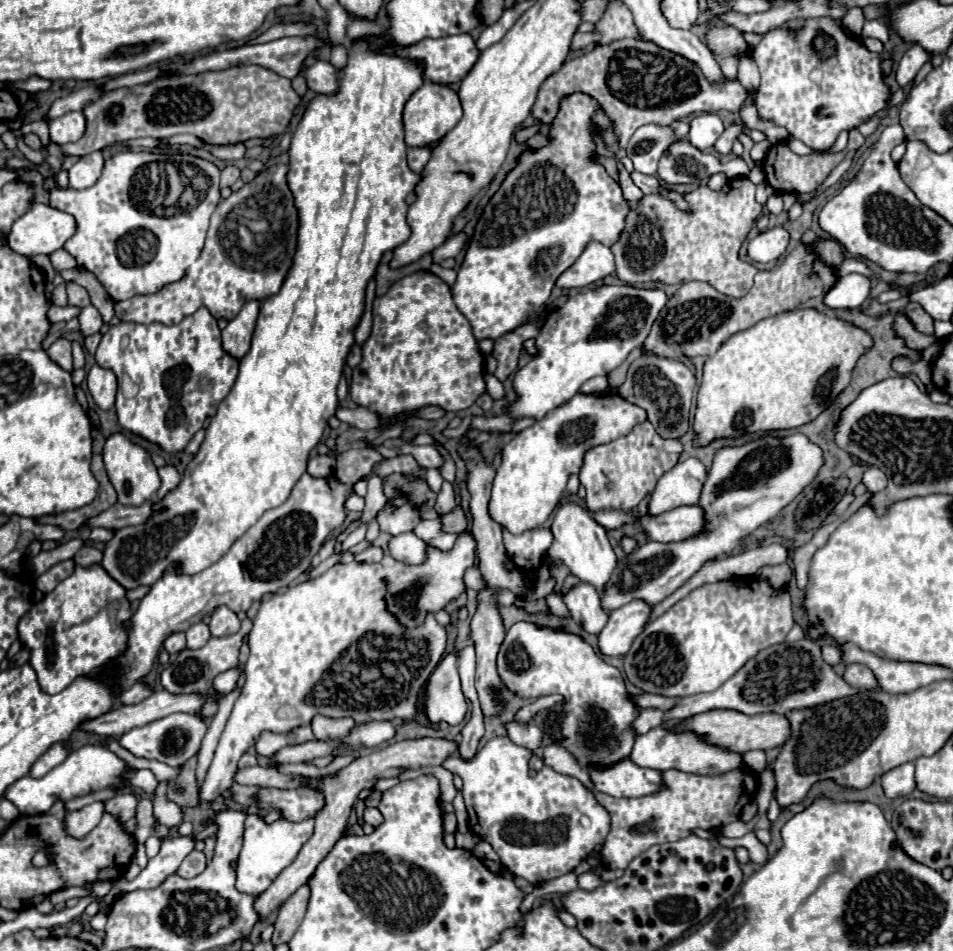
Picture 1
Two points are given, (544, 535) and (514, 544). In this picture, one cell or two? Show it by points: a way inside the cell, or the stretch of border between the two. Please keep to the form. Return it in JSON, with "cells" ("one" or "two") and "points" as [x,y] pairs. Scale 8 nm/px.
{"cells":"one","points":[[530,546]]}

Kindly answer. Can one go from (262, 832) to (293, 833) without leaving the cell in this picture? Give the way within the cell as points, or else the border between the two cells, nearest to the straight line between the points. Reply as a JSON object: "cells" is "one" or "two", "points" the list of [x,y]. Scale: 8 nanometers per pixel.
{"cells":"one","points":[[279,841]]}

